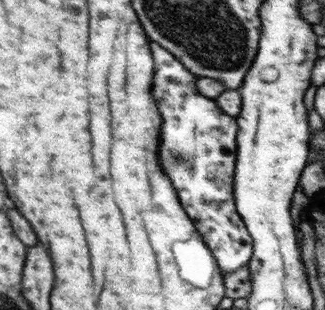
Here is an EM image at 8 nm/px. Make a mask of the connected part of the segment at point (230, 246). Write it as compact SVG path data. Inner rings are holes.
M151 43L153 63L155 63L155 103L161 109L163 125L161 125L161 147L159 147L159 163L167 177L171 177L179 201L185 213L191 218L195 229L206 246L214 255L223 277L248 263L252 256L253 238L247 231L243 218L237 213L234 200L234 169L236 166L236 133L238 125L235 117L227 115L214 99L207 98L196 88L197 77L193 75L171 53L158 43Z

